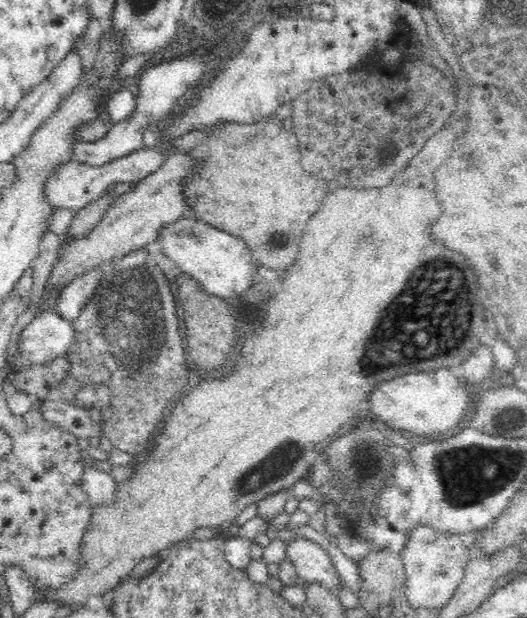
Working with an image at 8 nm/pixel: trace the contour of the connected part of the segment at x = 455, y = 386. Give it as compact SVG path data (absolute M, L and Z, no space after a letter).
M436 369L424 373L408 373L380 383L370 395L372 411L368 411L367 417L370 415L368 418L373 421L386 421L390 427L402 427L402 431L410 431L416 435L432 435L455 429L468 413L470 405L472 401L463 379L456 377L448 369Z

